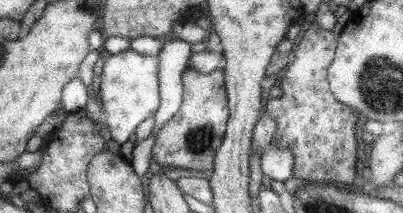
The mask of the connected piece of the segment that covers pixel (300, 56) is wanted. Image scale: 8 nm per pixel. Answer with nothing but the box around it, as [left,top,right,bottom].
[267,24,357,183]

